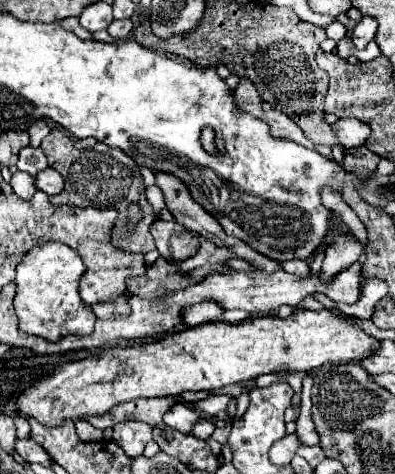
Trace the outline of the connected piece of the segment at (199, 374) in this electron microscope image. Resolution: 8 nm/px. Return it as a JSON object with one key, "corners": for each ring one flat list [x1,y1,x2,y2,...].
{"corners":[[297,308,289,318,249,318,239,324,209,322,183,332,169,332,163,338,147,344,133,346,113,346,101,348,85,360,67,362,55,368,49,376,37,380,37,384,25,388,17,396,17,416,35,418,47,428,61,426,65,420,77,420,93,414,105,414,111,408,139,400,139,398,161,398,161,396,179,396,187,390,217,390,235,382,255,380,261,374,269,372,309,372,323,364,331,362,359,362,371,350,379,348,379,340,367,336,357,324,351,324,331,310,303,310]]}

